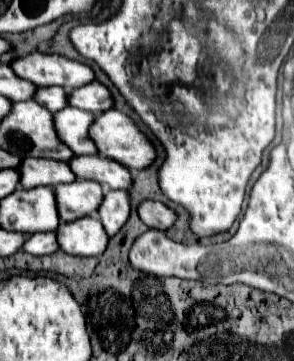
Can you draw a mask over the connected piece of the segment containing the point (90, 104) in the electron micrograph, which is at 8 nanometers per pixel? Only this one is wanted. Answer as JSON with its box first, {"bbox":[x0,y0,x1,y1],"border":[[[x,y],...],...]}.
{"bbox":[69,82,113,116],"border":[[[89,82],[89,84],[81,86],[81,88],[71,90],[69,106],[91,112],[91,114],[97,116],[97,114],[103,114],[105,110],[109,110],[113,106],[113,100],[111,100],[109,90],[103,84]]]}

